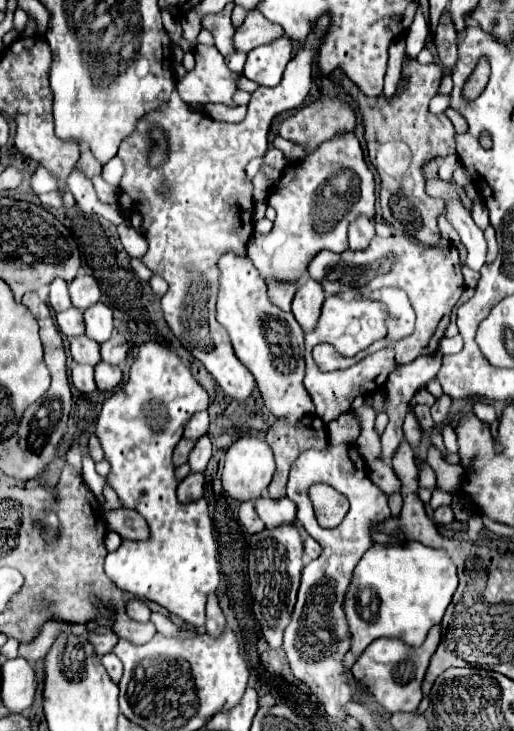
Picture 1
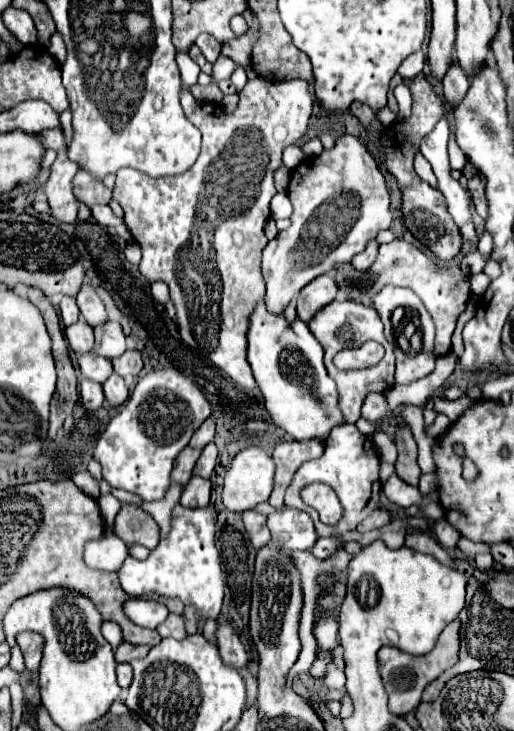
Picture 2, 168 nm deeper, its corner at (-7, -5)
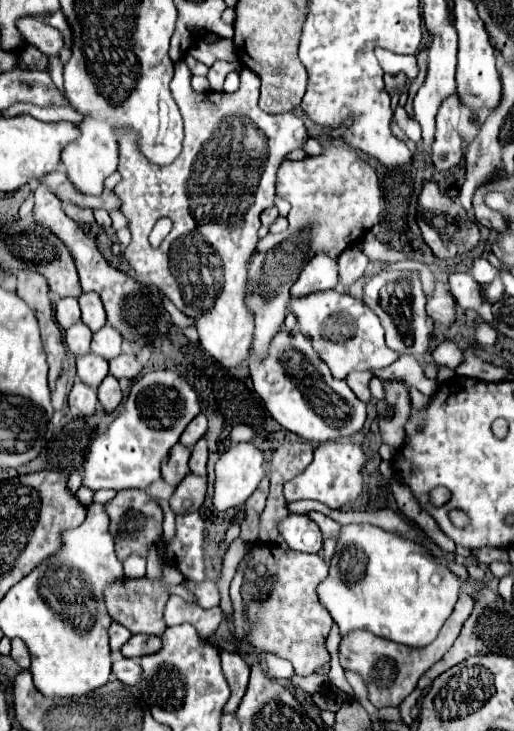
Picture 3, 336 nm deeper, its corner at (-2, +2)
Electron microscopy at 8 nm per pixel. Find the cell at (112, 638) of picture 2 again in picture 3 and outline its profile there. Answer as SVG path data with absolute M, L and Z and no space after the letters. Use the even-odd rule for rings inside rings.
M113 622L109 628L109 638L111 638L111 652L119 652L121 646L127 642L127 638L131 636L131 632L121 626L119 622Z

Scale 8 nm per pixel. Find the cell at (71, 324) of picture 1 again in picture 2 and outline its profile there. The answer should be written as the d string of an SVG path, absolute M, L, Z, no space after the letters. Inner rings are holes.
M76 321L74 325L64 329L66 339L70 343L70 349L74 353L88 353L94 345L94 335L92 335L92 327L86 321Z

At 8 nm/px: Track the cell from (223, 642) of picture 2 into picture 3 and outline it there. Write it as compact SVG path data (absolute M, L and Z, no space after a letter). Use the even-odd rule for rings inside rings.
M227 650L221 652L221 664L223 664L223 674L227 678L227 684L231 688L231 698L223 706L223 714L231 714L237 710L241 698L245 696L247 682L249 682L249 666L239 654L231 654Z

